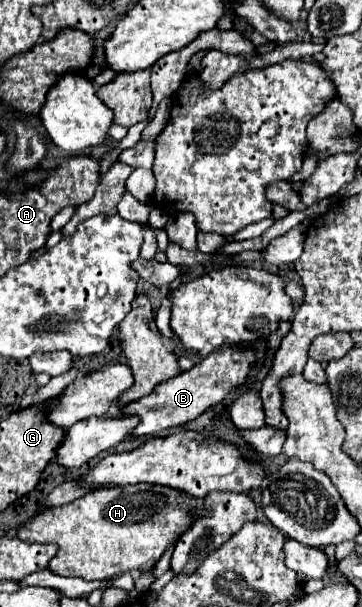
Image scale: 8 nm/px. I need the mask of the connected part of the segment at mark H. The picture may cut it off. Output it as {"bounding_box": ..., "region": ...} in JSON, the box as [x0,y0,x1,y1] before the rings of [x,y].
{"bounding_box":[17,485,197,577],"region":[[[127,485],[123,489],[95,489],[73,503],[37,513],[17,537],[23,541],[57,543],[59,551],[49,569],[71,577],[105,577],[139,569],[151,571],[159,557],[191,527],[197,497],[163,485]]]}

